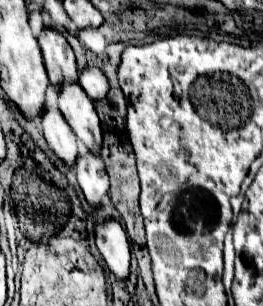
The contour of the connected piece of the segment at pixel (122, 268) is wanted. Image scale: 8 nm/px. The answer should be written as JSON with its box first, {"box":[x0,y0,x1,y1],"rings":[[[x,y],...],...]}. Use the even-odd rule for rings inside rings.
{"box":[95,220,131,280],"rings":[[[109,220],[103,226],[95,226],[95,240],[109,272],[115,274],[117,280],[127,280],[131,272],[129,270],[131,254],[129,254],[129,240],[121,224]]]}

